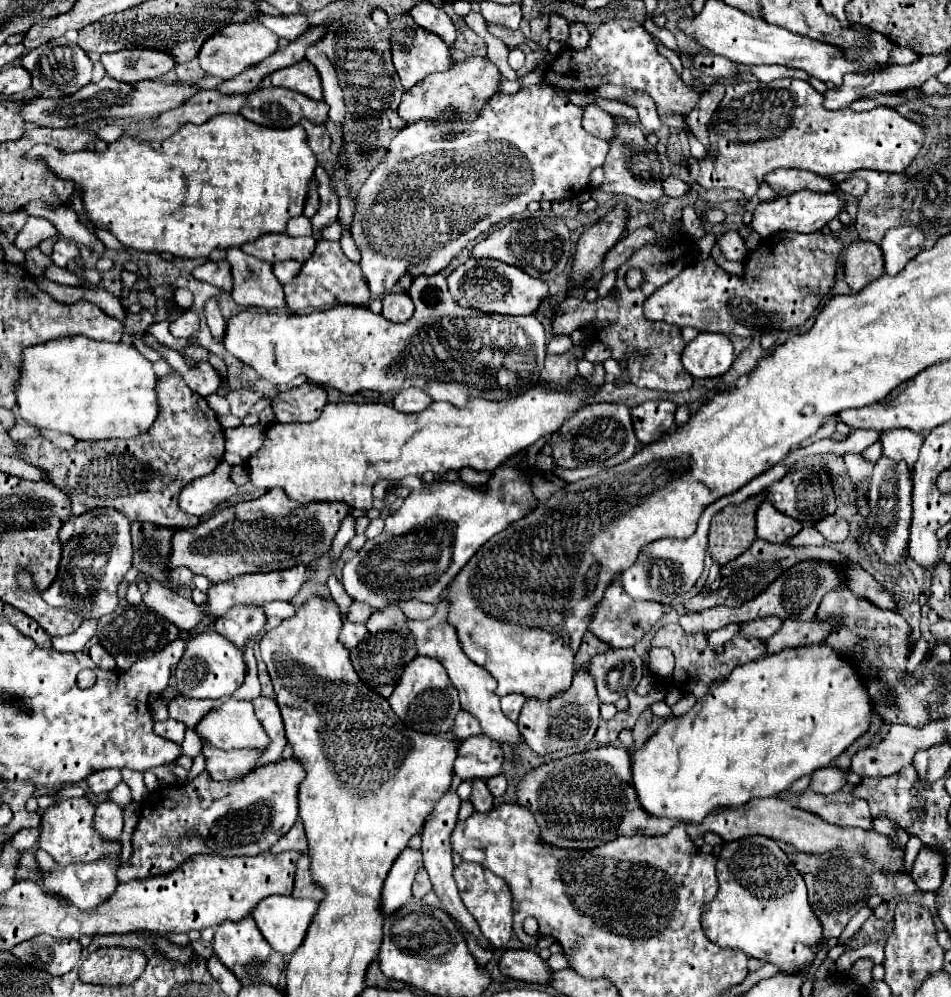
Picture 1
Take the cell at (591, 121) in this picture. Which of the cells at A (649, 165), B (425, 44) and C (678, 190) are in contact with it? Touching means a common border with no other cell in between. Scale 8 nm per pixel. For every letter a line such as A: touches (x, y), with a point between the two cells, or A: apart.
A: touches (614, 132)
B: apart
C: apart

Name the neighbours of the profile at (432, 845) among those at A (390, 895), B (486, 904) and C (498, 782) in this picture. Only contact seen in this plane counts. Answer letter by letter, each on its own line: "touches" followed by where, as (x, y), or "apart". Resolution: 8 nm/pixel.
A: touches (422, 857)
B: touches (467, 909)
C: apart

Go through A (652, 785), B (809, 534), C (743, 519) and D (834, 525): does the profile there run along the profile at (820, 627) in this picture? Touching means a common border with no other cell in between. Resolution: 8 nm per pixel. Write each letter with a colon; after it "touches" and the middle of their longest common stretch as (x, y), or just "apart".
A: touches (795, 647)
B: apart
C: apart
D: apart

